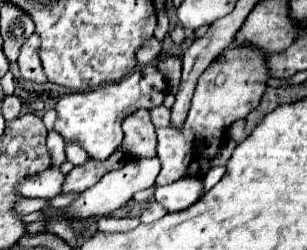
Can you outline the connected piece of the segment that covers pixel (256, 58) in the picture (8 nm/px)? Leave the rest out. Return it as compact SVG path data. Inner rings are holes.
M225 49L225 53L215 59L199 77L183 131L173 131L169 127L157 129L157 157L161 159L161 173L157 177L157 185L169 185L183 177L205 175L211 169L209 161L221 147L221 135L225 127L229 127L237 119L243 119L259 105L261 95L267 89L267 79L269 75L265 55L259 49Z

